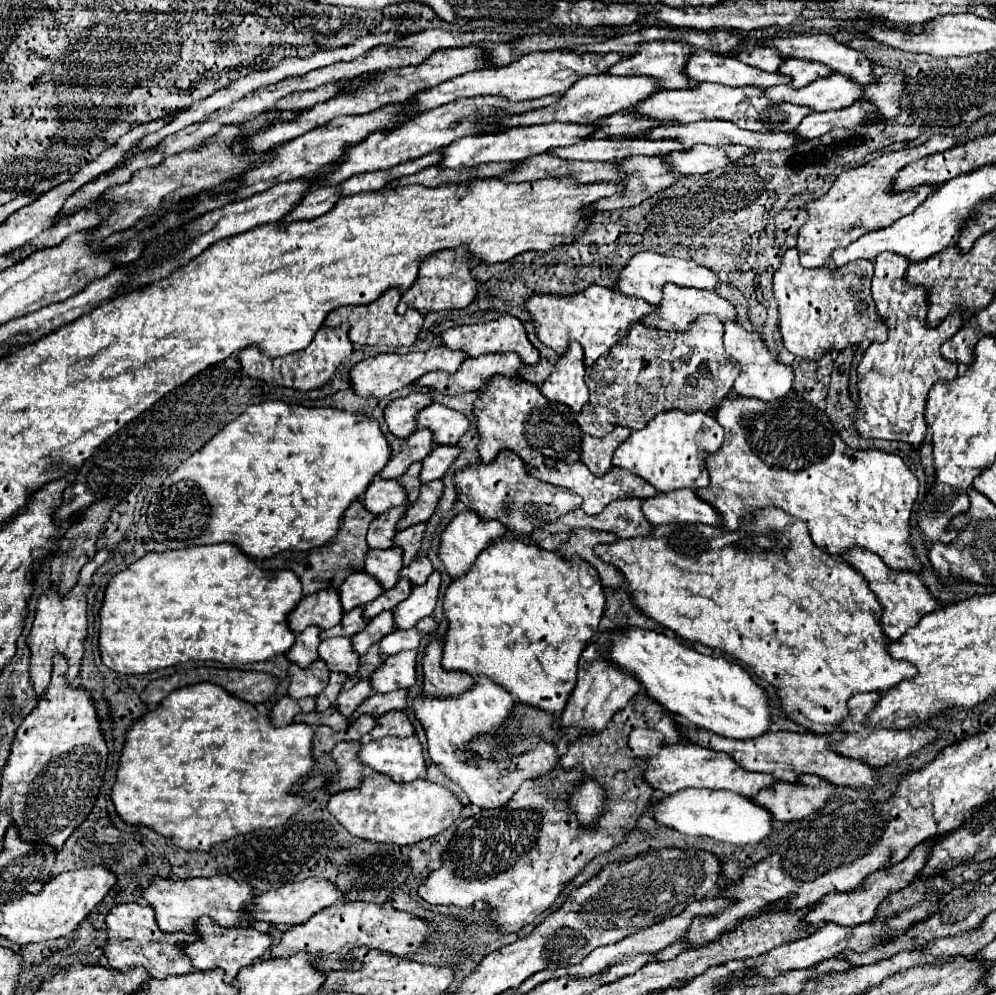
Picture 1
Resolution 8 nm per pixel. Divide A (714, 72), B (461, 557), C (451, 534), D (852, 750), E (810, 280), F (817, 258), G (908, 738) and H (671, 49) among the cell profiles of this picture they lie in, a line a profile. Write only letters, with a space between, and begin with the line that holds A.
A
B C
D G
E
F
H

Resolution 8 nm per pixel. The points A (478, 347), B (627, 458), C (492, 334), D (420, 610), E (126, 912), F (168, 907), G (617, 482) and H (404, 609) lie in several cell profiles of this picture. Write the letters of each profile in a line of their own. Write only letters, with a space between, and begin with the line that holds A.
A C
B
D H
E
F
G

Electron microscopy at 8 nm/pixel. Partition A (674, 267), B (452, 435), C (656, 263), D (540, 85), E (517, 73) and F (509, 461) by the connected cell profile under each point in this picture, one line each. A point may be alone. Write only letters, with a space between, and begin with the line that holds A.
A C
B
D E
F

